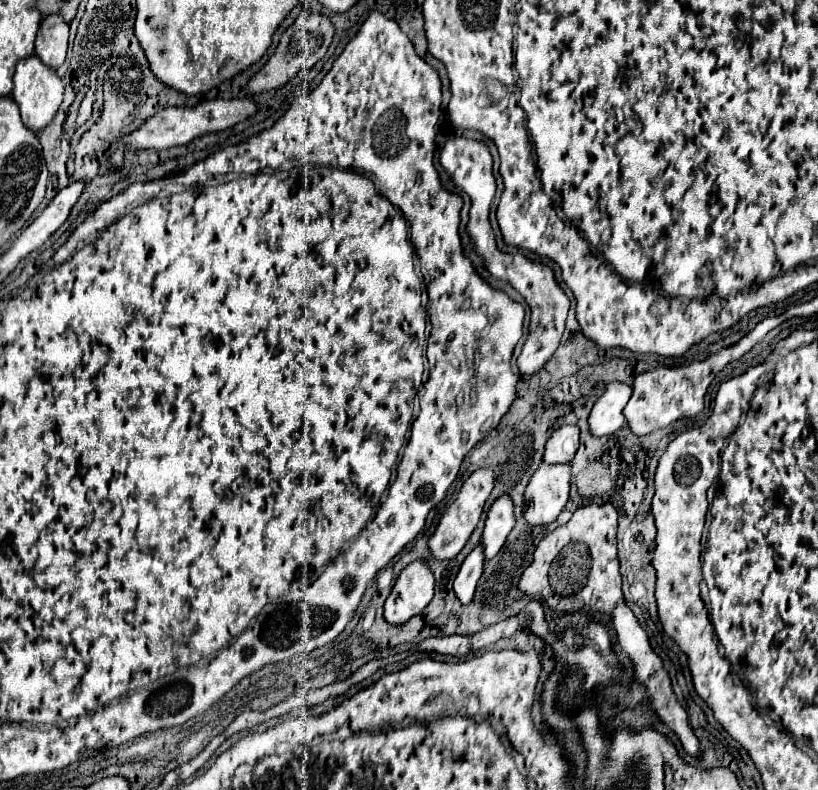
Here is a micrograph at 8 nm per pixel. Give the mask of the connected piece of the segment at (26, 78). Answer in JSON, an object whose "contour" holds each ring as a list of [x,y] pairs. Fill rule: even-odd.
{"contour":[[[36,55],[22,59],[16,67],[16,75],[14,75],[14,89],[12,89],[12,99],[18,103],[20,107],[20,115],[22,121],[28,129],[32,131],[40,131],[44,129],[56,115],[58,107],[62,105],[62,97],[64,97],[64,83],[62,79],[56,75],[56,71],[48,65],[44,65]]]}

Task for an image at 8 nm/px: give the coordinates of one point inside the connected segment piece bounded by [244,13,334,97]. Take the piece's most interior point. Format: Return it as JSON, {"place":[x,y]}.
{"place":[306,41]}

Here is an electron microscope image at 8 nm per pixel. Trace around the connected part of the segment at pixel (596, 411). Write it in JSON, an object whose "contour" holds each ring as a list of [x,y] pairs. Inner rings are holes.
{"contour":[[[610,383],[604,391],[604,395],[594,403],[590,415],[588,415],[588,427],[592,437],[606,437],[616,433],[622,423],[624,415],[622,409],[628,403],[632,395],[632,387],[624,383]]]}

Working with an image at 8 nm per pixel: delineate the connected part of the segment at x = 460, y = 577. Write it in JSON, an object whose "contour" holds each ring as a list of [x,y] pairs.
{"contour":[[[476,545],[476,549],[466,557],[462,563],[456,579],[454,579],[454,595],[462,605],[468,605],[474,597],[476,583],[482,575],[484,559],[482,559],[482,545]]]}

